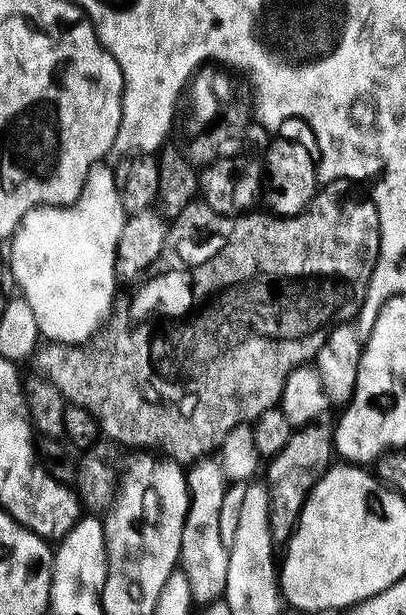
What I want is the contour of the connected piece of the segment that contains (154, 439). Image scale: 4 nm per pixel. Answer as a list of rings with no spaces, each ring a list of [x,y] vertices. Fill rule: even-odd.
[[[323,188],[316,193],[311,205],[303,213],[295,215],[276,215],[270,212],[222,214],[209,208],[209,204],[202,200],[191,202],[189,208],[185,208],[185,212],[178,214],[170,223],[159,258],[150,273],[135,286],[140,285],[132,292],[131,299],[116,297],[111,315],[90,342],[68,344],[48,341],[40,345],[33,355],[34,373],[38,377],[48,378],[59,388],[70,405],[88,410],[98,420],[102,437],[120,447],[135,446],[131,448],[162,452],[172,462],[177,462],[184,468],[214,455],[225,436],[233,432],[233,428],[254,423],[255,419],[261,416],[261,412],[276,409],[279,398],[283,395],[285,382],[289,380],[291,373],[314,359],[321,344],[325,344],[329,332],[333,332],[335,326],[350,323],[351,317],[354,314],[356,317],[362,311],[363,301],[367,299],[371,273],[379,255],[379,210],[370,200],[351,201],[333,201],[331,191]]]

